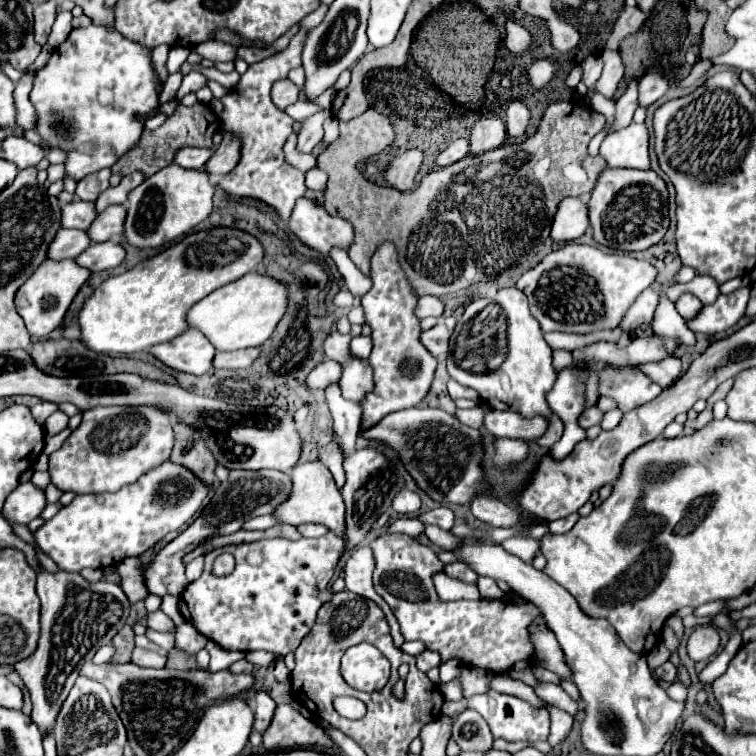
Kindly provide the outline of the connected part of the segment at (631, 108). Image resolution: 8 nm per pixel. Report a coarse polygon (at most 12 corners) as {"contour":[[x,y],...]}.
{"contour":[[638,82],[616,100],[616,124],[620,130],[632,122],[638,108]]}

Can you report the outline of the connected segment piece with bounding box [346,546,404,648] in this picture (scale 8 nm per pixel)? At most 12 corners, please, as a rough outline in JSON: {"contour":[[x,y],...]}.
{"contour":[[370,546],[354,548],[346,566],[346,590],[370,598],[382,608],[394,644],[404,636],[390,606],[372,586],[374,558]]}

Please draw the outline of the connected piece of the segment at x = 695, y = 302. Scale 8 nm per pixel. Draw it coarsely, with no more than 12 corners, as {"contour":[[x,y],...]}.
{"contour":[[692,294],[676,300],[676,310],[684,320],[690,320],[700,310],[702,302]]}

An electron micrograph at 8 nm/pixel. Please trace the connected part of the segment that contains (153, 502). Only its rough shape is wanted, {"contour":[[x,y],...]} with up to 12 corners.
{"contour":[[166,460],[34,532],[60,570],[116,566],[180,530],[210,484]]}

